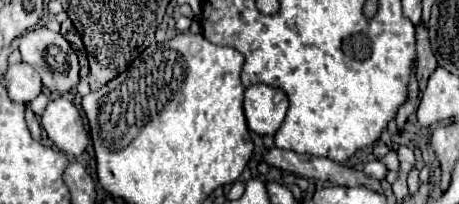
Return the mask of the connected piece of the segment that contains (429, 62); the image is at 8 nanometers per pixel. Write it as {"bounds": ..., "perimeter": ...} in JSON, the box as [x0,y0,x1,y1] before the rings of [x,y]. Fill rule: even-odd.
{"bounds":[415,22,437,90],"perimeter":[[[419,22],[417,24],[417,70],[415,70],[419,90],[423,90],[427,86],[427,80],[435,68],[437,68],[437,60],[431,52],[431,46],[429,46],[427,26],[423,26],[423,22]]]}

